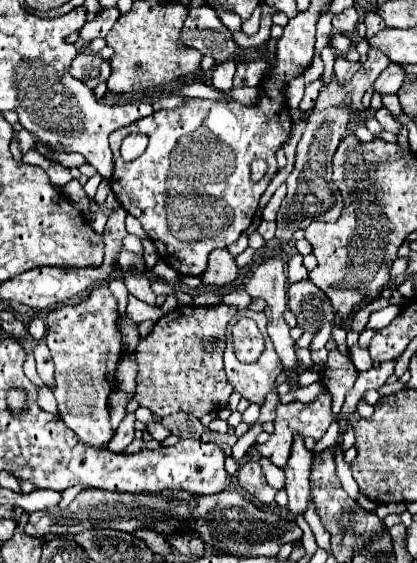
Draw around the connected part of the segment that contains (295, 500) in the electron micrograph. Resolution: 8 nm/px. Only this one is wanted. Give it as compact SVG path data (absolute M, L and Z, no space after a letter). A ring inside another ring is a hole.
M296 437L292 445L292 455L284 467L286 473L286 493L288 493L288 513L304 515L310 503L310 483L308 467L312 465L312 453L304 447L304 439Z

